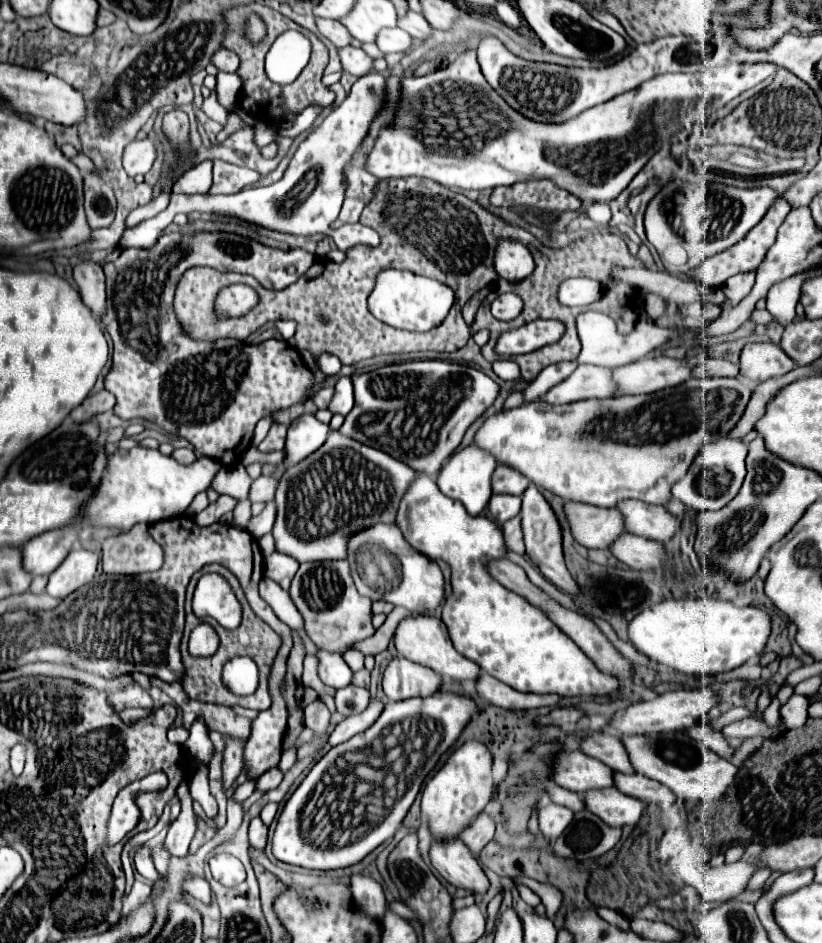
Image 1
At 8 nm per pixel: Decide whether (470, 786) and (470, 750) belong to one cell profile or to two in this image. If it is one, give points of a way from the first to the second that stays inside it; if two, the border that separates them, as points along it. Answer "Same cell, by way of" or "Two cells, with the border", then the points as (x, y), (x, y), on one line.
Same cell, by way of (472, 768)

